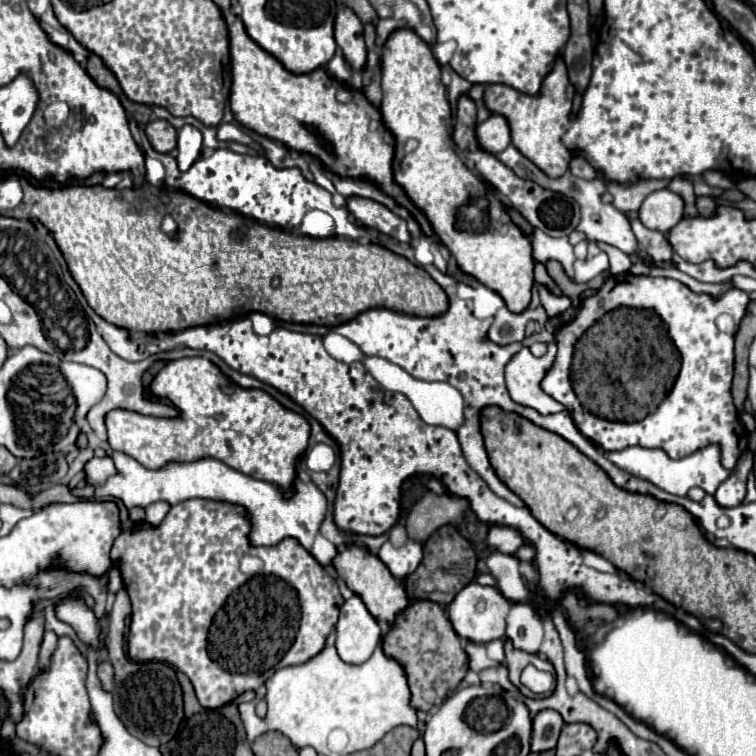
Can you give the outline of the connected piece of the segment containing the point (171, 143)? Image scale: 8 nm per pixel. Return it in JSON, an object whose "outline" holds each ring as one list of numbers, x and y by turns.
{"outline":[[150,121,146,127,146,137,158,153,172,153,176,149,176,129,168,121]]}

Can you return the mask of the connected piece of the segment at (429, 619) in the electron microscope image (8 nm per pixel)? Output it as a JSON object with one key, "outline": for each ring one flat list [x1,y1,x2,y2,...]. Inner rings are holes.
{"outline":[[410,603,402,613,396,615,396,621,382,637,382,649,388,657,396,659,404,667,412,693,410,705,416,711,430,711,434,707,440,707,448,693,460,685,470,669,468,655,460,645,460,637,452,629,450,619,438,603]]}

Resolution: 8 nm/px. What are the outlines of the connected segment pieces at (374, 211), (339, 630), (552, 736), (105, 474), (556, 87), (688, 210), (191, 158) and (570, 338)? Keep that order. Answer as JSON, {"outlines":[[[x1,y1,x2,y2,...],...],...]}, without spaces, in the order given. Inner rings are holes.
{"outlines":[[[346,199,346,207,352,213,356,221,360,221,364,227,378,229,402,243,410,241,410,233,406,229,406,223,394,215,384,205,372,201,372,199]],[[350,597,336,625,336,651,344,663,364,663,380,643,382,631,360,597]],[[540,711,532,721,532,739,530,749,532,751,548,751,554,749,564,725,562,717,556,711]],[[92,457,84,465,84,473,86,473,86,483,88,485,102,487,108,481,108,477,112,477,114,473,117,473,117,470,110,457]],[[562,57,556,59,554,73,550,73,544,83,538,97,520,93,506,85,488,85,484,93,484,103,490,111,506,115,510,131,512,131,512,145,528,157,540,171,544,171,548,177,560,177,568,171,572,153,562,145,562,135,566,127,570,127,570,111,572,111,572,99,574,99,574,87,568,81,566,67]],[[674,177,670,183,668,183,668,189,678,193,684,201,684,217,694,217,698,215,696,207,694,207,694,191,692,191,692,183,686,181,686,179,680,179,680,177]],[[184,125,178,131,178,169,180,171,188,171,202,155,202,135,196,127,192,125]],[[624,273,624,275,618,275,618,277,610,277,602,289,584,299,578,313,576,313,576,319,572,323,566,323,558,333,556,333,556,345,558,345,558,355,556,355,556,361,552,365,552,369,546,373,544,381,542,381,542,389,554,397,558,403,562,403,570,415,572,415,572,421,576,423,576,427,580,427,582,435,588,437,590,441,598,443,604,451,620,451,624,447,632,447,632,445,640,445,640,447,648,447,648,449,662,449,668,453,668,457,672,459,680,459,680,457,688,457,692,453,696,453,698,449,706,447,706,445,720,445,722,449,722,465,732,471,740,459,740,455,746,451,746,429,738,417,738,411,734,407,734,401,732,401,732,375,734,375,734,335,730,333,724,333,718,329,716,325,716,317,720,313,728,313,736,327,740,325,740,321,744,319,744,315,748,313,748,295,740,289,730,289,726,291,718,301,712,299,710,295,696,295,692,293,686,285,682,285,680,281,674,281,674,279,664,279,664,277,636,277,632,273],[616,307,636,307,636,309,652,309,660,319,662,323,666,325,666,331,668,331,668,337,672,339,672,343,676,345,678,353,682,355,682,365,680,365,680,373,672,385,672,389,668,391,666,399,660,403,660,407,652,413,652,415,646,415,642,421,632,421,632,423,622,423,622,421,608,421,608,419,600,419,596,415,592,415,578,399,578,395,572,391,572,377,570,377,570,367,572,367,572,355,574,355,574,345,576,345,576,339,580,339,580,335,584,335,584,331,588,331,588,327,592,327,592,323,600,321,608,311,616,309]]]}

